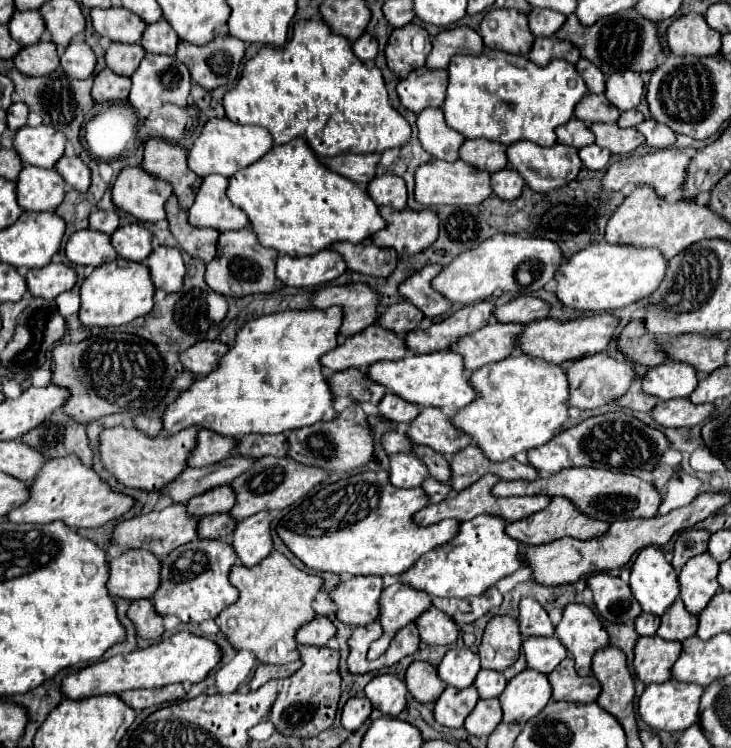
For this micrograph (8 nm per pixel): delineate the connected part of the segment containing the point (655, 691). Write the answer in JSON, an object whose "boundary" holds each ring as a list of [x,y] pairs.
{"boundary":[[[668,679],[666,683],[652,683],[646,687],[646,691],[640,697],[640,715],[642,719],[654,727],[654,729],[664,729],[664,731],[686,731],[688,727],[696,725],[700,721],[700,697],[704,689],[696,683],[680,683],[676,679]]]}

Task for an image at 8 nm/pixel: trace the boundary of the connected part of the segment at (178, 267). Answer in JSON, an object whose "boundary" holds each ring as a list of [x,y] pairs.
{"boundary":[[[156,247],[148,257],[148,267],[152,271],[152,281],[156,289],[162,289],[166,293],[176,293],[182,289],[186,267],[178,247]]]}

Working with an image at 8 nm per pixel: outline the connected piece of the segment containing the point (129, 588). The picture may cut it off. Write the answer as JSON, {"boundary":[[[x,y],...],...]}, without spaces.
{"boundary":[[[126,551],[110,561],[108,593],[128,601],[150,599],[160,585],[160,559],[150,551]]]}

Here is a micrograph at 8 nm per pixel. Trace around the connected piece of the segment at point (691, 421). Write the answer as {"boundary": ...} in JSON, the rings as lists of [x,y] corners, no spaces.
{"boundary":[[[670,399],[670,401],[658,401],[654,405],[652,419],[660,427],[694,427],[706,421],[712,413],[714,405],[694,405],[688,399]]]}

